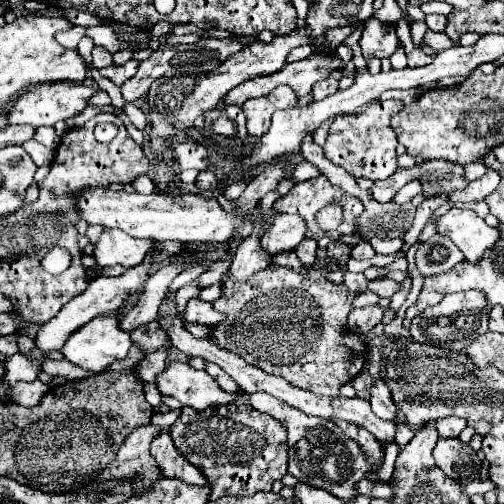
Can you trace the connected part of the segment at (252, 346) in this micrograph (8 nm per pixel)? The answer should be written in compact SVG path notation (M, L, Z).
M269 265L267 269L261 269L257 273L253 273L247 281L227 281L223 285L223 295L213 303L217 311L223 311L227 313L227 319L221 323L221 325L215 325L213 327L213 343L219 345L221 349L227 349L227 351L233 351L237 355L241 355L247 363L263 369L265 373L271 373L271 375L279 375L283 377L285 381L289 381L293 387L299 387L299 389L305 389L305 391L311 391L311 393L317 393L317 395L329 395L329 397L337 397L339 395L339 389L341 385L349 383L363 367L365 367L365 361L367 359L361 359L361 355L365 355L367 351L367 345L361 341L359 333L353 333L349 327L347 327L347 315L351 313L353 309L353 301L355 301L355 293L353 291L347 291L345 283L331 283L321 271L317 271L315 267L311 265L305 265L305 273L301 271L295 271L291 267L279 267L279 265Z

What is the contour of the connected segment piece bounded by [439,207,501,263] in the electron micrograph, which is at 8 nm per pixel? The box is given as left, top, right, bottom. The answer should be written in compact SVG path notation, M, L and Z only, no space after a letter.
M457 207L439 217L439 233L445 233L463 251L469 263L483 259L483 253L501 239L501 231L489 227L475 211Z

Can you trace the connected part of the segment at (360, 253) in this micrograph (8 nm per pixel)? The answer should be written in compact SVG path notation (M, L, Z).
M369 241L357 243L357 245L353 247L353 251L351 251L351 257L353 257L353 259L371 259L373 255L375 255L375 251L373 251L373 247L371 247Z

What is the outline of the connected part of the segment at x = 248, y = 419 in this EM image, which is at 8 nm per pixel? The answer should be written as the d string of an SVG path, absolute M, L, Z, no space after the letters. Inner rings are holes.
M239 393L237 401L233 405L215 405L205 411L195 409L181 409L179 419L169 429L169 435L173 437L175 447L181 451L181 455L193 463L205 477L209 479L209 485L213 489L211 501L227 495L255 495L259 491L271 491L275 481L281 481L287 475L287 461L289 461L289 445L287 445L287 429L281 421L267 413L259 413L249 407L245 395Z

